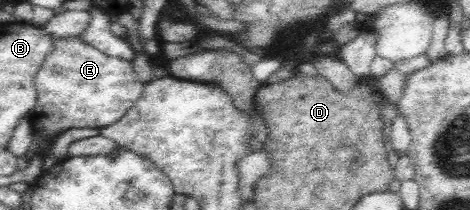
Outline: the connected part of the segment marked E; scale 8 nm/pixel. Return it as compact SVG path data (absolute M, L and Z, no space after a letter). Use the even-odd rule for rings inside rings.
M67 36L66 38L51 37L52 48L42 61L40 68L36 71L34 88L38 96L36 106L32 114L26 116L32 125L35 133L44 136L44 142L40 144L40 156L42 156L42 170L46 172L49 168L58 167L60 159L56 159L52 152L52 142L62 136L64 132L72 128L104 128L108 124L114 124L120 120L128 109L133 108L142 96L144 83L142 83L136 73L132 61L124 60L122 57L105 55L100 49L92 47L80 36Z

